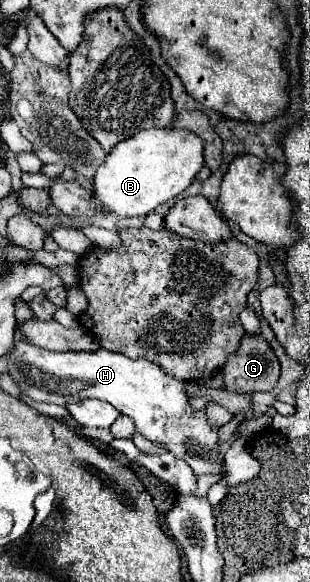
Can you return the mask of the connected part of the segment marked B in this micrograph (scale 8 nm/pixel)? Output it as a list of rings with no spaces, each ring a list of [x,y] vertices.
[[[150,127],[118,143],[98,167],[94,177],[94,195],[104,211],[140,217],[152,213],[164,201],[190,187],[204,167],[204,141],[186,129]]]

